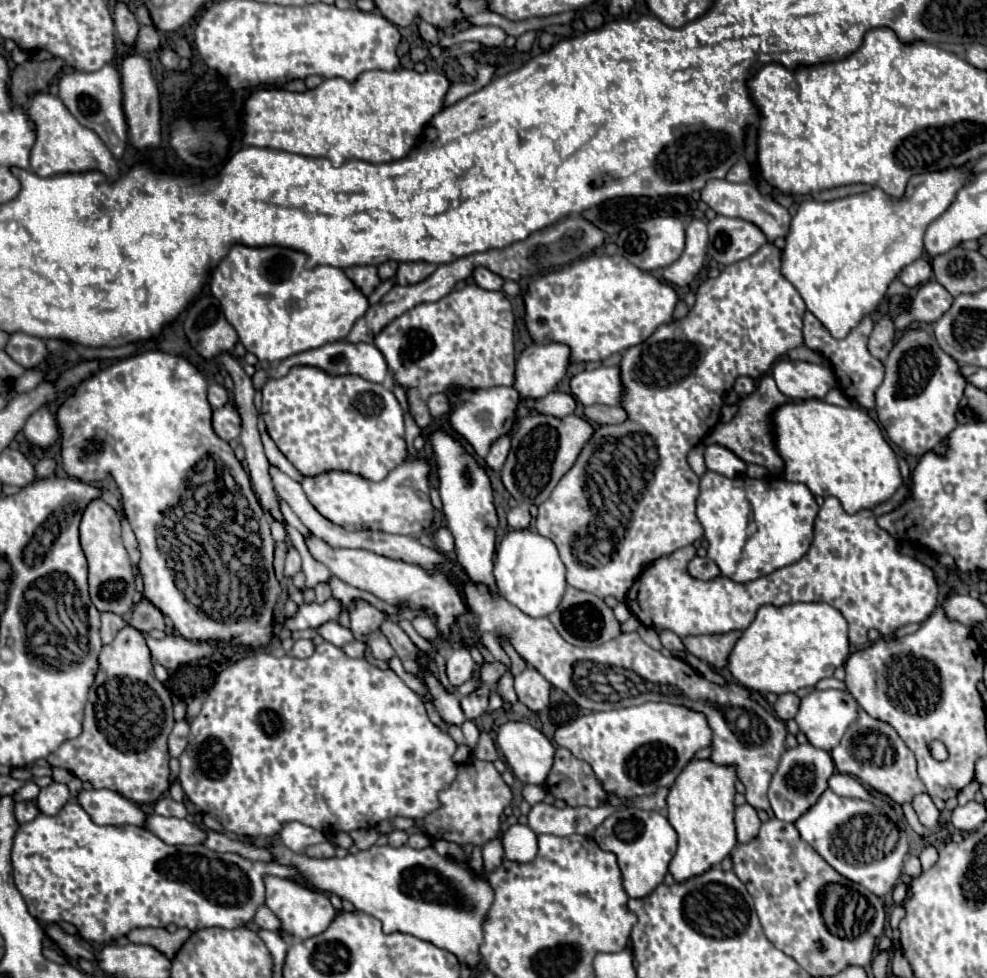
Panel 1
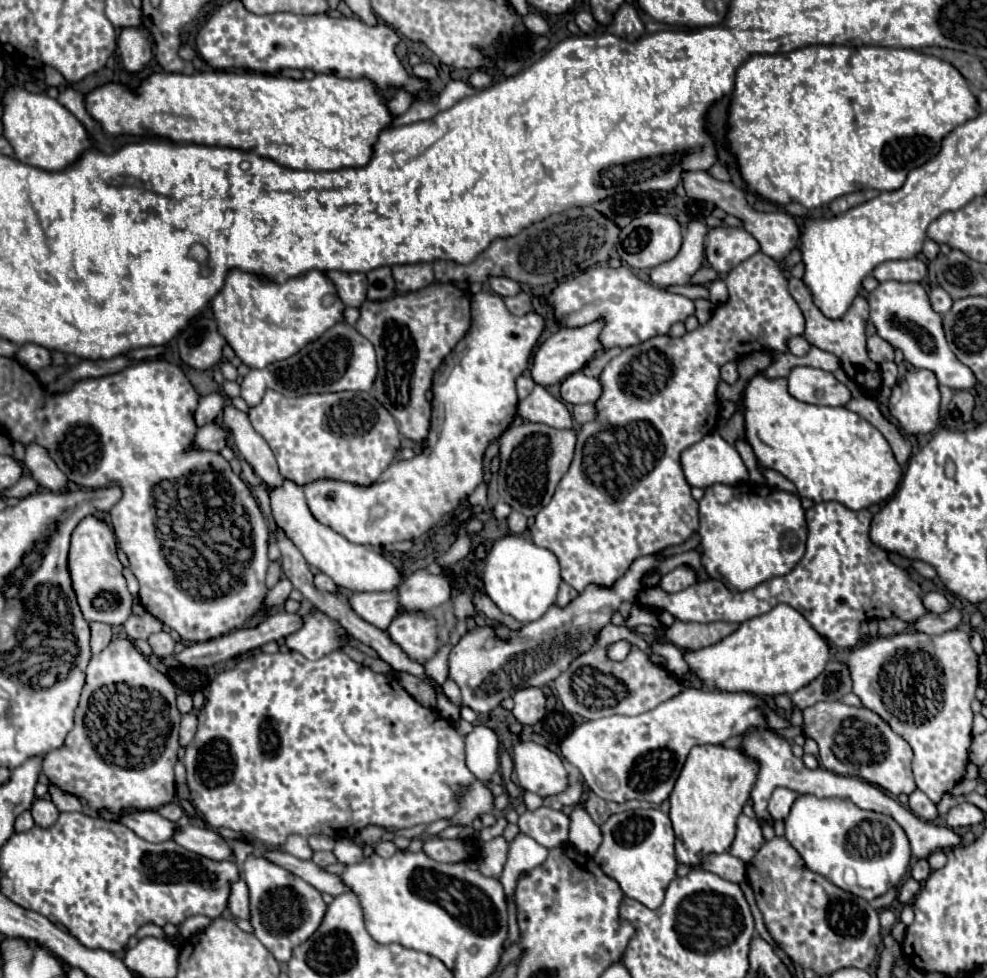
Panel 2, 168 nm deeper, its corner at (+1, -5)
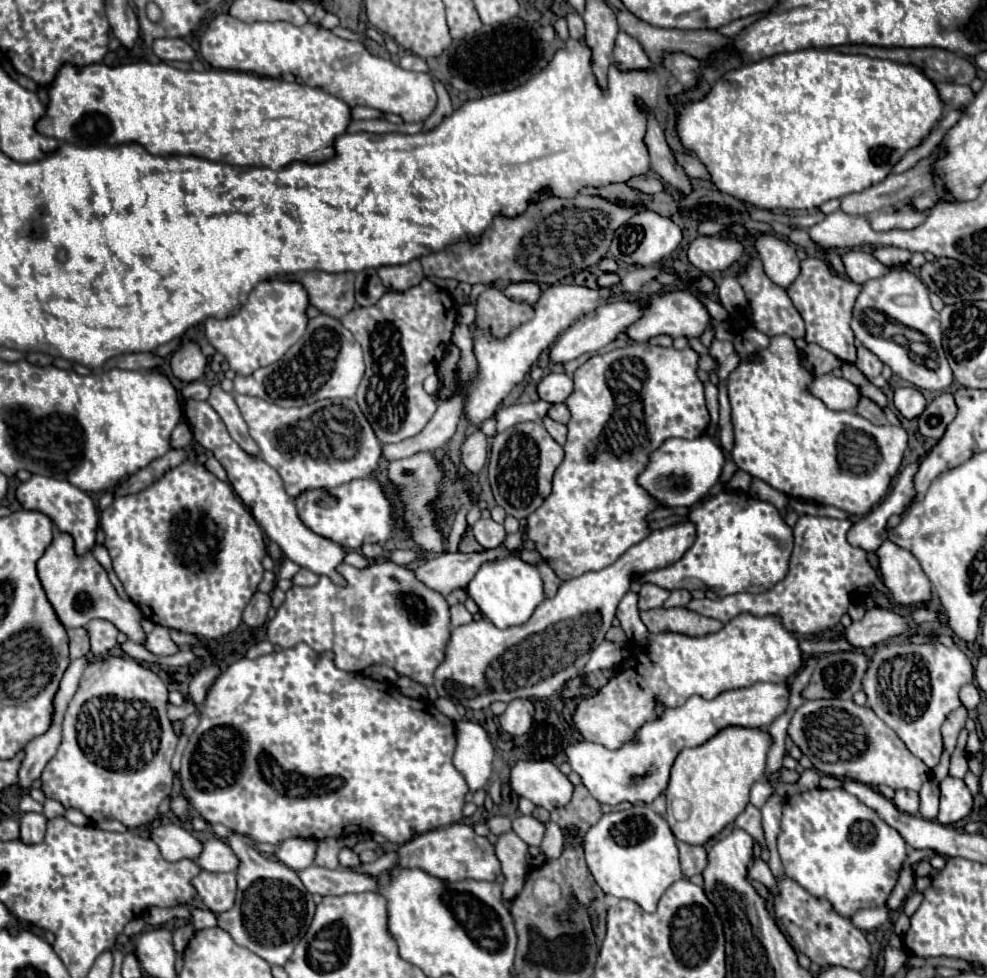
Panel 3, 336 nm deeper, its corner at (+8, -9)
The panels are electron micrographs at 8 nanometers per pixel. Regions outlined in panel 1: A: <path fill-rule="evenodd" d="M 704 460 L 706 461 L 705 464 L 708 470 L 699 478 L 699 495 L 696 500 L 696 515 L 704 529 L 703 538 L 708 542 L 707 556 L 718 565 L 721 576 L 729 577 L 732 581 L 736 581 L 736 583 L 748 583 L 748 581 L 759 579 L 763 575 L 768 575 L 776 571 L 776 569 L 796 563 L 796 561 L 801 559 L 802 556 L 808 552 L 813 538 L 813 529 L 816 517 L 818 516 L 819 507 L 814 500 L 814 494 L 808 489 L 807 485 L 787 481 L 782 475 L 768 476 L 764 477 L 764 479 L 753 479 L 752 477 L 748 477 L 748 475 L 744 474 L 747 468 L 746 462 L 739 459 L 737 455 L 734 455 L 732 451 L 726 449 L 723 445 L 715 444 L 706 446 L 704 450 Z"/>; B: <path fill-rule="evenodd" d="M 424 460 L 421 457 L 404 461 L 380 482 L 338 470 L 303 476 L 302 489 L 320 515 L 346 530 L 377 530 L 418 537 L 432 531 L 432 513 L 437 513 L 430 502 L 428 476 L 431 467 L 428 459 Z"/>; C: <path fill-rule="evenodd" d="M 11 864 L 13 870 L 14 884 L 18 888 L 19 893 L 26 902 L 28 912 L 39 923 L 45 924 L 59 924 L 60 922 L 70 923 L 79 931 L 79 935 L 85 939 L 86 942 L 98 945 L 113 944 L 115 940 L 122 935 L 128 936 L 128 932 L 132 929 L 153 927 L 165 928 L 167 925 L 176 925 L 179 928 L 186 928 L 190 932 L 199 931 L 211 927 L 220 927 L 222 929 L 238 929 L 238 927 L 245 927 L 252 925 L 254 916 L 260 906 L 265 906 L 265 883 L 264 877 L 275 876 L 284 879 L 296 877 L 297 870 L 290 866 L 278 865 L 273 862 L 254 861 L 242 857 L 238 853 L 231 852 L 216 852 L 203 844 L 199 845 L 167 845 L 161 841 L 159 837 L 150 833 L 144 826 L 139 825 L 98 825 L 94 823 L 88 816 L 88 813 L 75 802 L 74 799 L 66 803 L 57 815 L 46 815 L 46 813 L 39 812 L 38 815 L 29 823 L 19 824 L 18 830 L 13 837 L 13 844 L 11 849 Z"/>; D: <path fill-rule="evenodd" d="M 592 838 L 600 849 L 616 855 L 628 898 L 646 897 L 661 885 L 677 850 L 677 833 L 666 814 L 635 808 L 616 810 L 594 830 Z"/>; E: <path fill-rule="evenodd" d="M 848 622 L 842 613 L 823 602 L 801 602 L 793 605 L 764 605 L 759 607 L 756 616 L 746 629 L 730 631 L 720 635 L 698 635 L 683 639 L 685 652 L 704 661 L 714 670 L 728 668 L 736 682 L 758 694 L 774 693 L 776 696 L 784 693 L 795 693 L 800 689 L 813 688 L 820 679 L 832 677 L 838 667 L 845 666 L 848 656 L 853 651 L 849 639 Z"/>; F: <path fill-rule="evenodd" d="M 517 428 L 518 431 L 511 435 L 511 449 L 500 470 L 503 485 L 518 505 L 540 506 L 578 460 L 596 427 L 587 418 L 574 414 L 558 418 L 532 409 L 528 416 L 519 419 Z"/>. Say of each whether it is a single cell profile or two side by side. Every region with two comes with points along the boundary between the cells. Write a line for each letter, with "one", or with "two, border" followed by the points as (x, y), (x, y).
A: two, border (708, 470), (719, 472), (726, 476), (743, 474)
B: one
C: one
D: one
E: two, border (741, 631), (740, 636), (729, 653), (727, 666)
F: one

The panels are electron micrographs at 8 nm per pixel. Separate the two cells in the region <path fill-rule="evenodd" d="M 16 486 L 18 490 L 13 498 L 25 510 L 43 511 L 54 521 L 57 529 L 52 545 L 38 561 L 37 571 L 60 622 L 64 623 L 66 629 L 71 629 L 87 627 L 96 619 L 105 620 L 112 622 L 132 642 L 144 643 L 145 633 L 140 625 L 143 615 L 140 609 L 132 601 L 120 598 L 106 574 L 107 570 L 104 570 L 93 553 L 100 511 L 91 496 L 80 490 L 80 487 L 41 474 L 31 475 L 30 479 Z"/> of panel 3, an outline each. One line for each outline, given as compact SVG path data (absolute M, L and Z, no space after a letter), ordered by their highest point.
M34 474L30 479L16 484L18 490L13 496L25 510L38 510L47 514L54 521L57 531L67 532L75 539L75 550L81 555L84 551L95 546L96 531L99 528L99 513L97 505L91 496L80 487L55 480L54 477Z
M55 531L54 541L38 561L37 571L48 600L66 629L87 627L96 619L105 620L112 622L132 642L144 643L145 633L140 625L143 615L138 606L120 598L106 574L107 570L96 560L93 549L81 555L75 550L75 539L71 534Z

